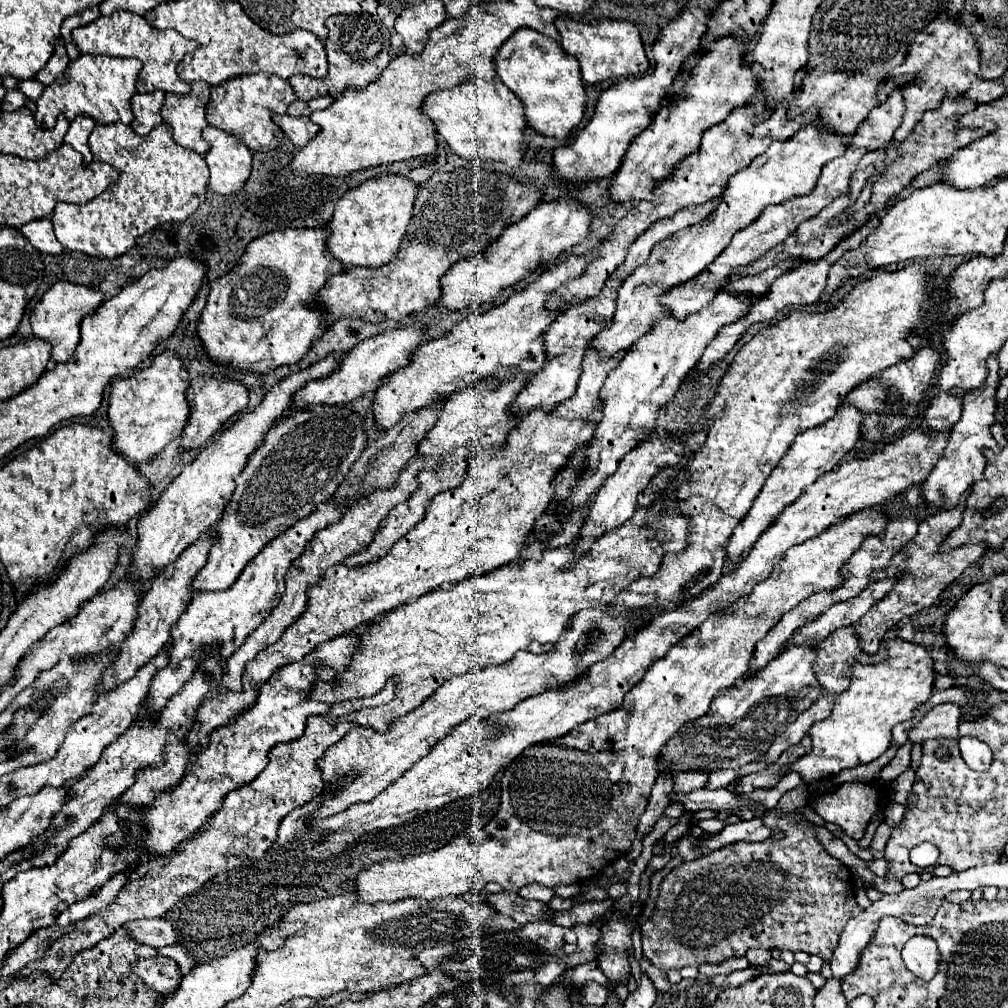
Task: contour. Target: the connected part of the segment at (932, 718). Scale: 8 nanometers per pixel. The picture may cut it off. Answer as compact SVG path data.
M940 704L940 706L934 706L914 730L910 730L908 738L912 742L924 742L940 736L956 738L958 722L960 722L960 708L956 708L956 704Z

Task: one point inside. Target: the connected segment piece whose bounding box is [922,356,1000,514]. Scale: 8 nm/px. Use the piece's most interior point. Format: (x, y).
(962, 465)

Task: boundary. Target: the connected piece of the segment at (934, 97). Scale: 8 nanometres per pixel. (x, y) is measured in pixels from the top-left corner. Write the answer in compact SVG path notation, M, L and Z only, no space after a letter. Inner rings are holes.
M942 14L938 20L930 22L924 30L918 32L914 42L910 44L908 56L902 66L892 70L892 78L906 78L902 88L906 112L902 116L902 124L894 132L892 148L898 148L914 130L914 126L922 120L926 110L940 108L946 96L958 96L970 88L980 70L980 52L976 48L976 40L968 34L968 28L960 24L956 18L948 18Z

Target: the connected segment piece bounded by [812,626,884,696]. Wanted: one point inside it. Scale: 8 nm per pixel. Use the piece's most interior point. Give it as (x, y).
(834, 656)

